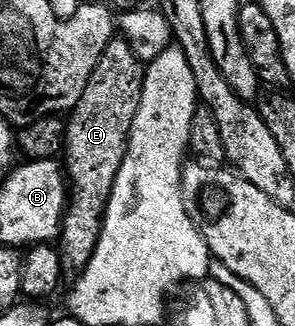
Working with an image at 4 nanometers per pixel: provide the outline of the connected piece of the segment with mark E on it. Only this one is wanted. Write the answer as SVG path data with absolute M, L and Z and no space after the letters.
M115 39L105 48L105 54L91 75L87 91L83 91L79 103L71 110L73 122L68 122L63 150L71 200L61 227L59 249L64 260L68 264L70 261L77 271L84 270L89 264L101 238L105 209L109 206L119 167L129 150L129 132L139 111L144 82L143 63L133 54L129 42Z

